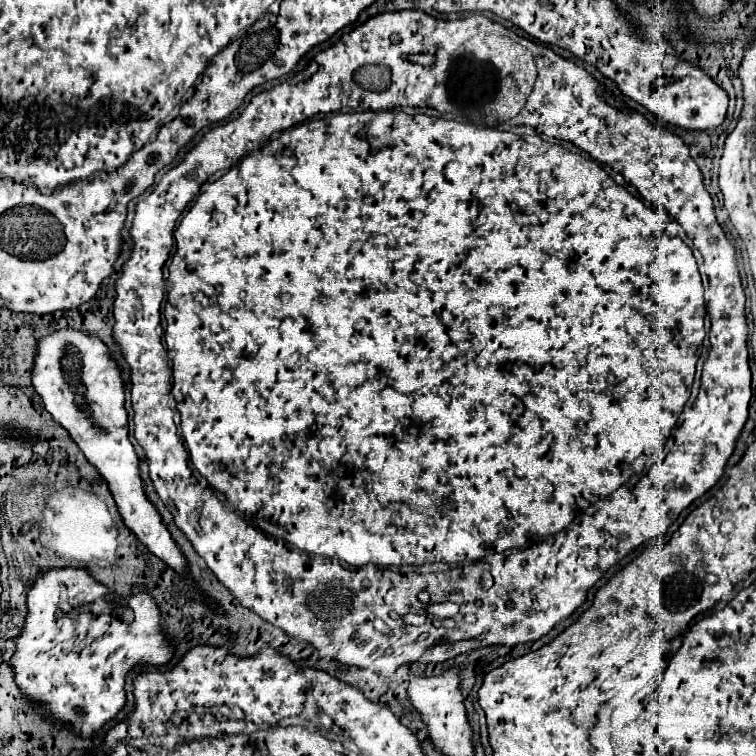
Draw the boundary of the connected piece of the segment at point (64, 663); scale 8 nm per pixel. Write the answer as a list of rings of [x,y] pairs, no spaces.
[[[49,568],[41,572],[27,592],[27,616],[19,634],[13,638],[15,654],[11,658],[11,670],[17,688],[27,700],[37,702],[41,718],[51,720],[53,726],[69,728],[77,738],[93,738],[107,722],[111,722],[127,704],[125,678],[139,666],[163,666],[173,658],[173,644],[161,632],[161,612],[153,604],[153,596],[143,588],[133,588],[125,598],[133,610],[133,622],[125,622],[115,612],[93,612],[93,602],[107,594],[107,586],[91,578],[87,568]]]

